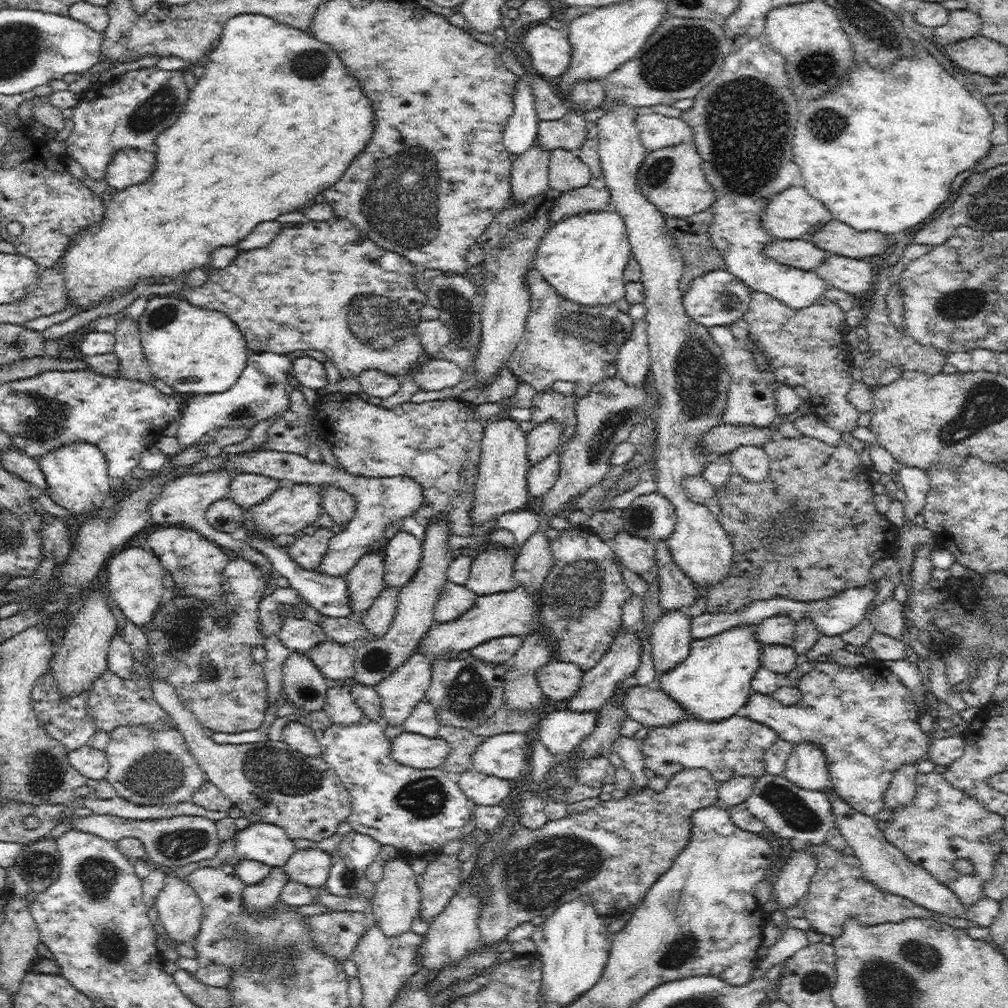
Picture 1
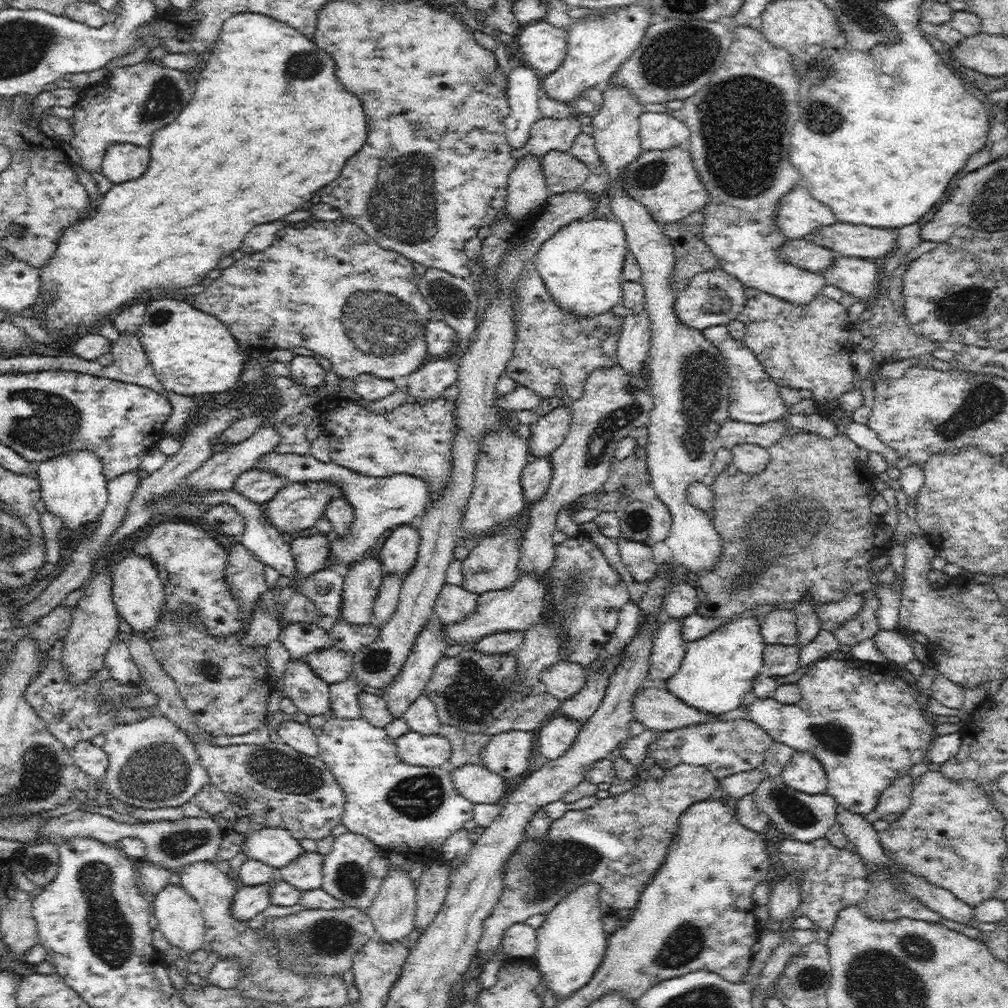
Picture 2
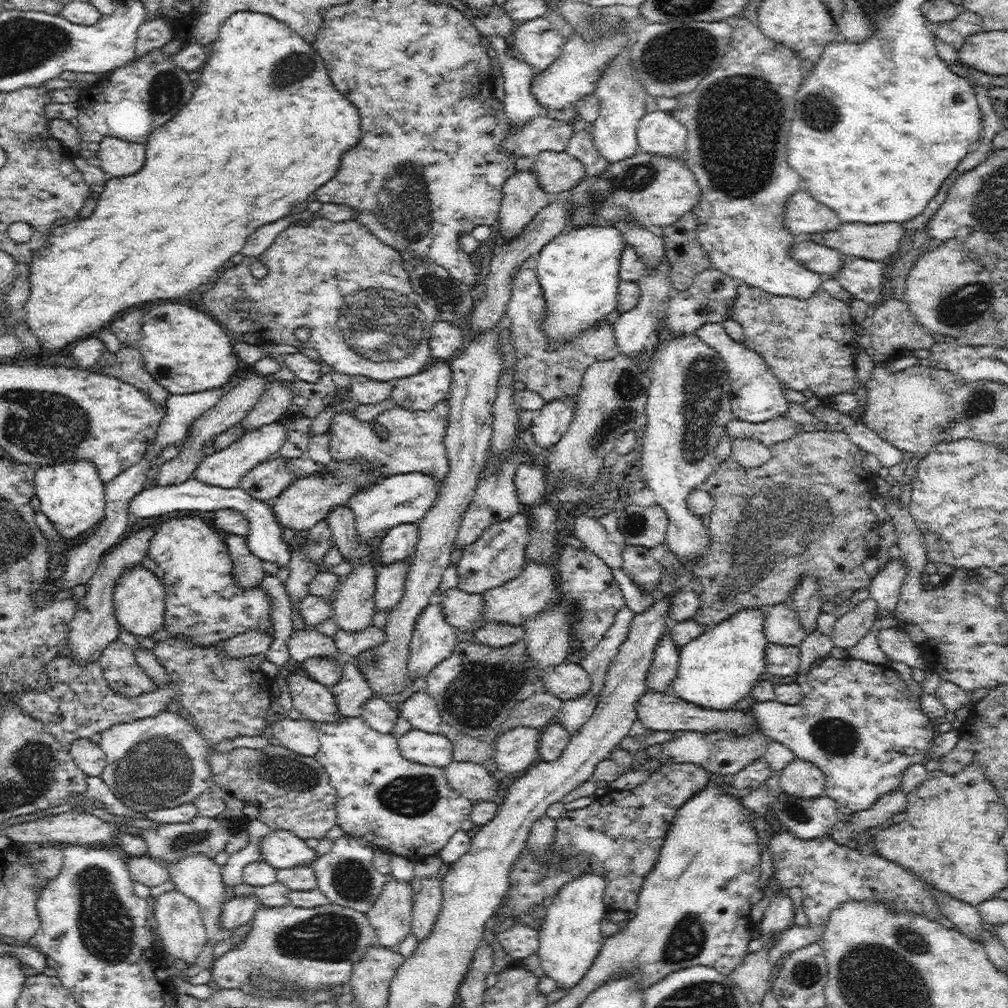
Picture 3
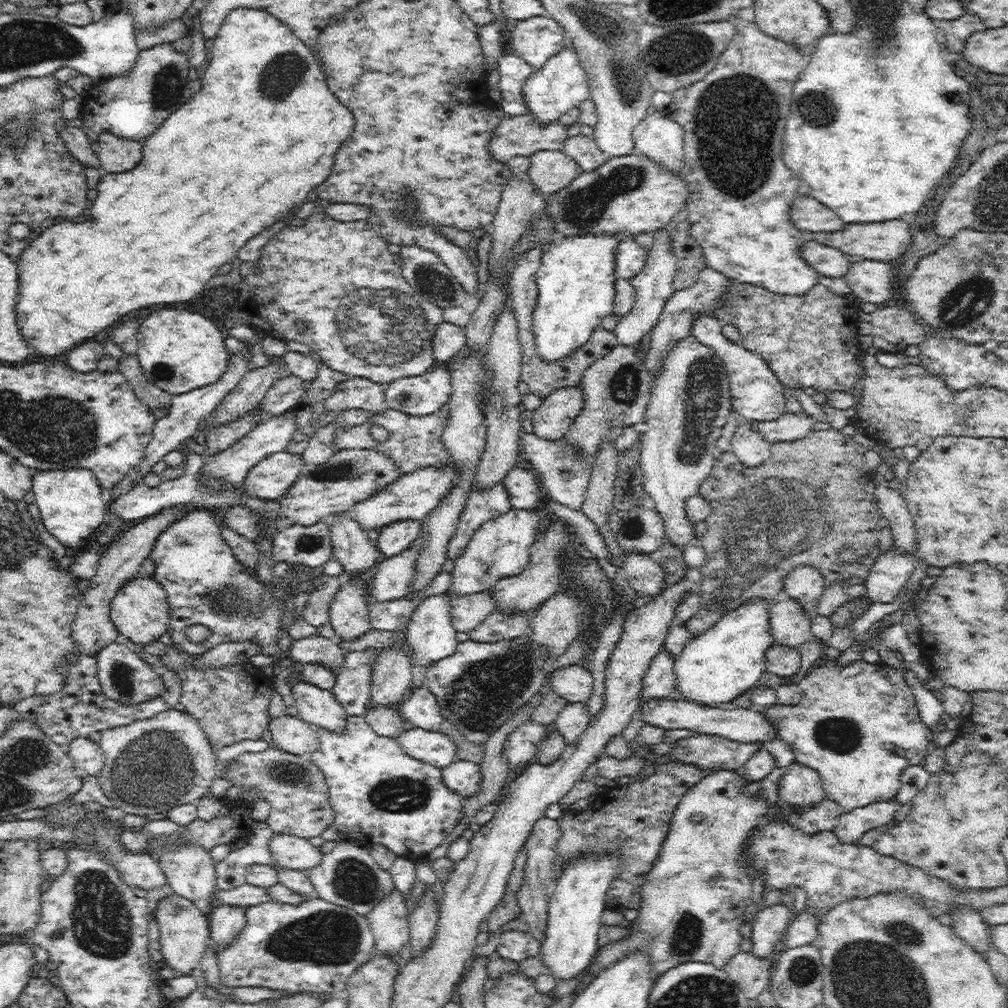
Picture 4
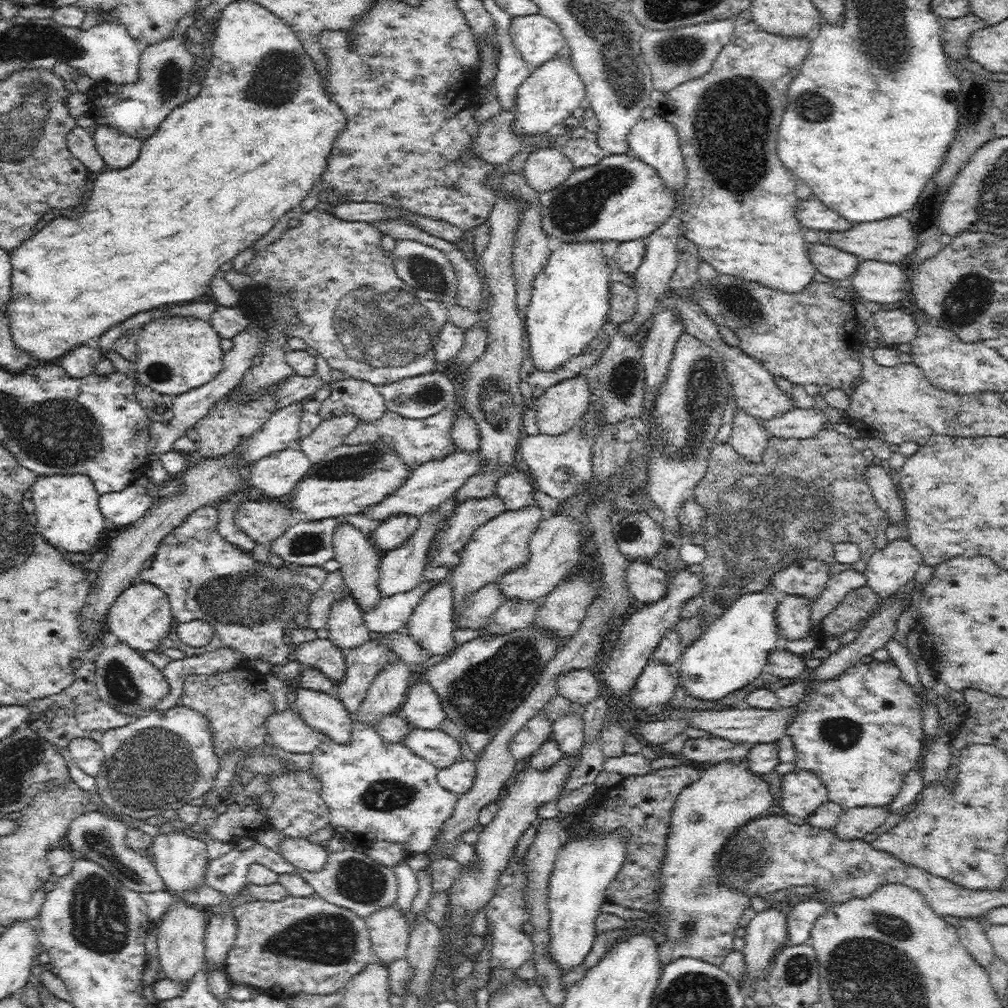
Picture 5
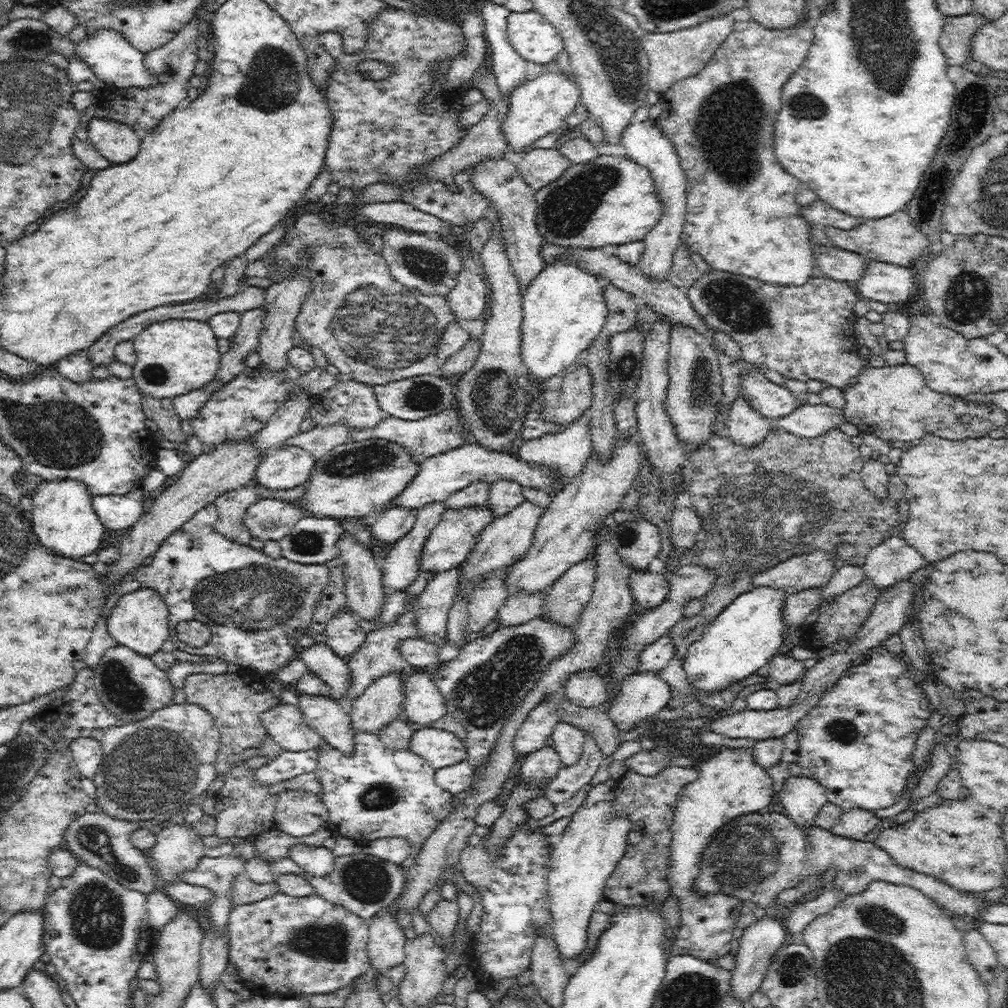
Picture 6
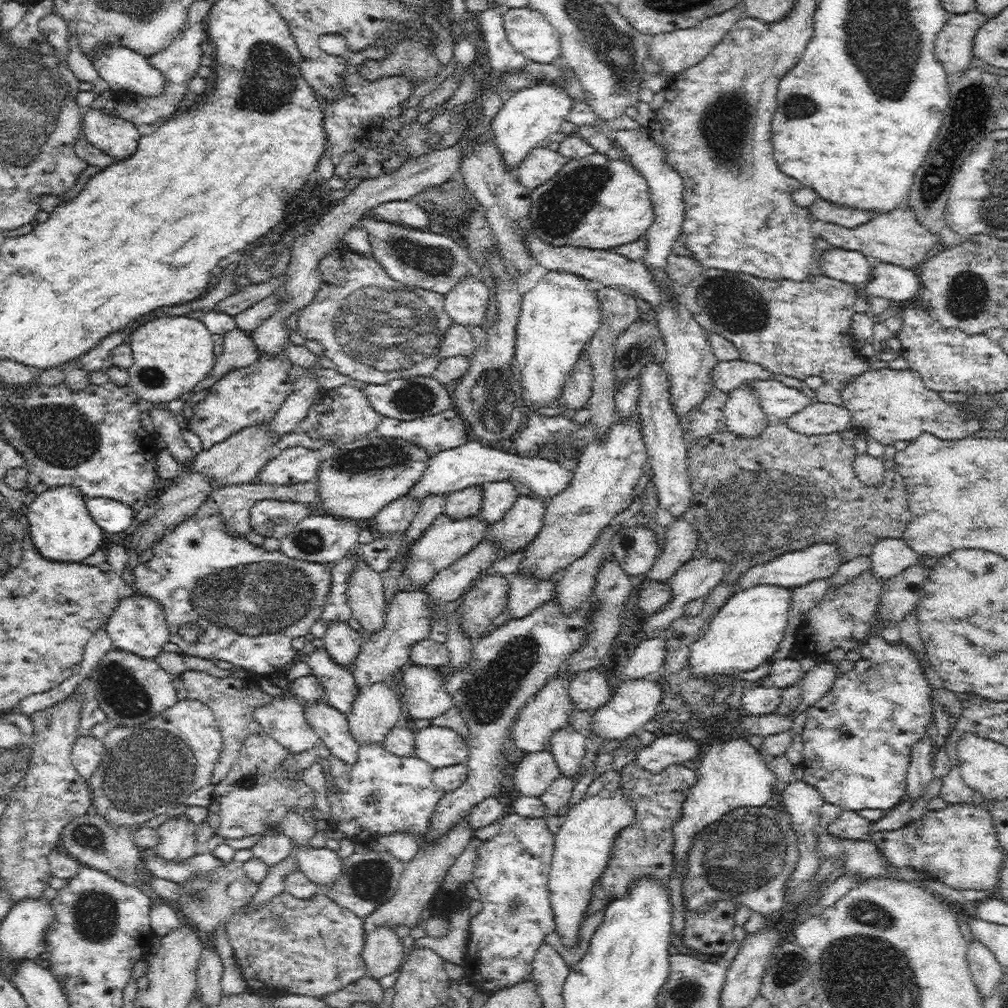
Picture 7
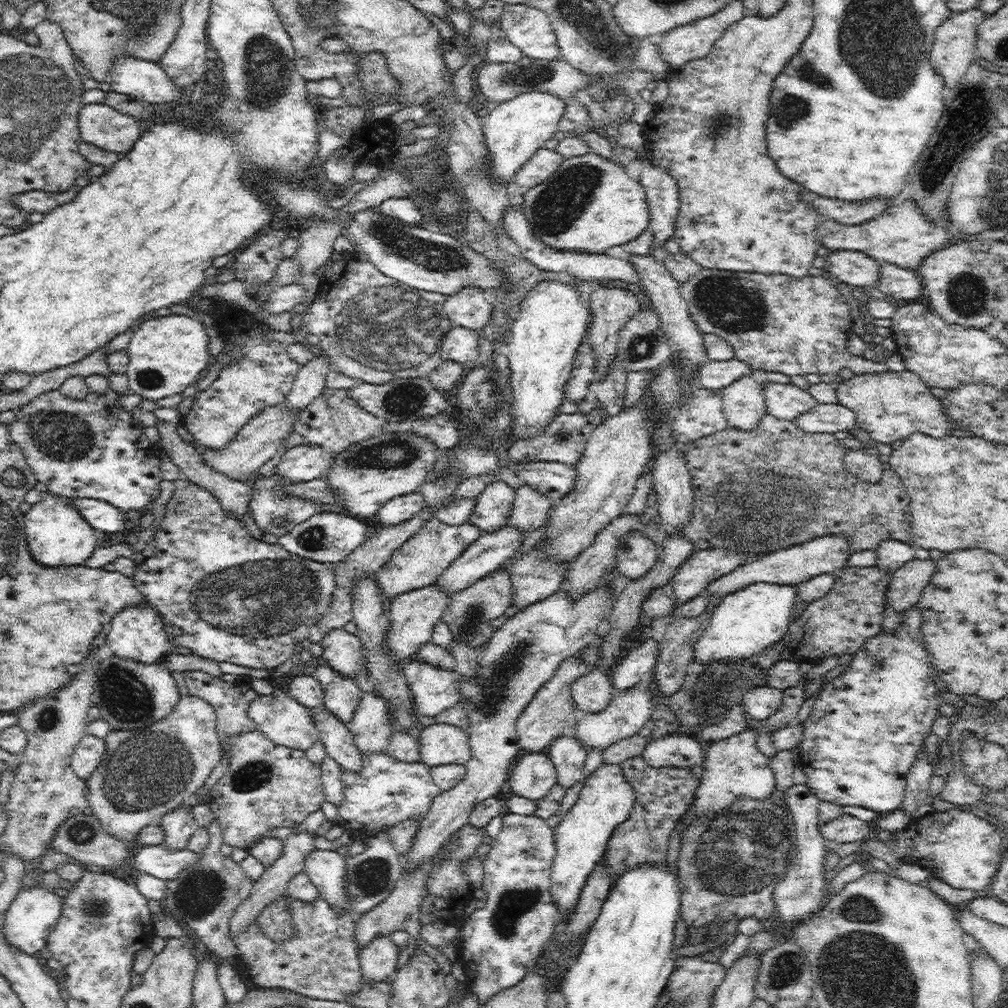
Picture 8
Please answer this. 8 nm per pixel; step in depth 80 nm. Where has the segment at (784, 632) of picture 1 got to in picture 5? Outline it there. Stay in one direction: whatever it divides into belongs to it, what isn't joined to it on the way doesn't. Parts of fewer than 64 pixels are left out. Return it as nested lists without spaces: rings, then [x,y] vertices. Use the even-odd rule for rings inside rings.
[[[788,595],[778,603],[775,615],[779,634],[787,640],[802,640],[812,634],[811,606],[814,600],[805,596]]]

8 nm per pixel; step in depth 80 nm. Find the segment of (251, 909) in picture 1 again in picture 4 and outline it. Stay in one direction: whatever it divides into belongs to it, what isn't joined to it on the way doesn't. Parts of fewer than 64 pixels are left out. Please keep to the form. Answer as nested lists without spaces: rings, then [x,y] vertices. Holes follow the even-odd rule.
[[[216,905],[209,919],[210,939],[208,946],[219,954],[218,946],[224,946],[240,934],[246,924],[246,907]]]

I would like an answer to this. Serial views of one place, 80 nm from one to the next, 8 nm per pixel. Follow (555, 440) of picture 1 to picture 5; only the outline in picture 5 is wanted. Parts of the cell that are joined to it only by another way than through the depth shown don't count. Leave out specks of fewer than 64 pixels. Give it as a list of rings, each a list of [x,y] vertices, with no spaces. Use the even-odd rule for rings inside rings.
[[[584,373],[578,377],[560,382],[555,386],[550,386],[546,393],[535,398],[535,417],[540,433],[558,436],[558,434],[564,434],[564,432],[578,426],[582,418],[588,414],[591,392],[590,383],[588,383],[588,378]]]

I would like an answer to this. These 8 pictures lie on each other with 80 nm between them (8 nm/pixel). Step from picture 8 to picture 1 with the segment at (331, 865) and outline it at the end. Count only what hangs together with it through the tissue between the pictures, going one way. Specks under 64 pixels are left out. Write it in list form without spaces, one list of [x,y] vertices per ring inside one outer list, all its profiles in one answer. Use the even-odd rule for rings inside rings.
[[[266,822],[250,823],[235,833],[235,861],[249,859],[272,867],[284,867],[296,852],[294,842],[281,827]]]

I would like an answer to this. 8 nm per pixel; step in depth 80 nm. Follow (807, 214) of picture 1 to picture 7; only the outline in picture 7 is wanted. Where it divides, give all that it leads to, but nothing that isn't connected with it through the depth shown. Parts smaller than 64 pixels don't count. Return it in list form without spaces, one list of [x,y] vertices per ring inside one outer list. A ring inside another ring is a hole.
[[[818,198],[814,204],[808,207],[815,220],[824,220],[827,223],[830,222],[844,228],[856,228],[868,222],[872,218],[870,214],[875,214],[875,212],[869,212],[869,210],[860,210],[826,202],[822,198]]]

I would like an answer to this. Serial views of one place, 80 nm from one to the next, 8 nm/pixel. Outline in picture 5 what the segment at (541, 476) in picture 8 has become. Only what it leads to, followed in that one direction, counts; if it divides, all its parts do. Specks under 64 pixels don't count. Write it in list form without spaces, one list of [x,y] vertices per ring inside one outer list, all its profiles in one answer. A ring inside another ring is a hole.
[[[455,450],[454,453],[422,463],[418,468],[412,469],[410,476],[406,478],[405,484],[399,489],[394,490],[388,497],[377,502],[376,505],[366,507],[363,514],[371,519],[382,522],[395,515],[410,515],[418,518],[431,512],[439,506],[454,497],[455,492],[474,474],[480,472],[485,467],[481,455],[477,452],[462,452]]]

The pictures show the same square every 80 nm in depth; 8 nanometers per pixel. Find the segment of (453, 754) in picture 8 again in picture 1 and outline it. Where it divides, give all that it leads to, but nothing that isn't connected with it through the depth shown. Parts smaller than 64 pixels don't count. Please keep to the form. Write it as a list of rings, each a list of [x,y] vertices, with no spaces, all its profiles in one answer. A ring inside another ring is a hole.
[[[407,731],[392,740],[392,759],[418,770],[443,768],[450,750],[447,740]]]

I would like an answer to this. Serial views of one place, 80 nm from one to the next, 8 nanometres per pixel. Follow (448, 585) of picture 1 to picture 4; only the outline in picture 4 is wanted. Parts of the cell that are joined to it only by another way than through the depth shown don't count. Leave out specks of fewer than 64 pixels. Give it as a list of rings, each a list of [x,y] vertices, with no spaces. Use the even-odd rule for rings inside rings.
[[[489,589],[466,596],[454,595],[451,598],[451,617],[453,627],[458,632],[469,633],[496,610],[494,597]]]

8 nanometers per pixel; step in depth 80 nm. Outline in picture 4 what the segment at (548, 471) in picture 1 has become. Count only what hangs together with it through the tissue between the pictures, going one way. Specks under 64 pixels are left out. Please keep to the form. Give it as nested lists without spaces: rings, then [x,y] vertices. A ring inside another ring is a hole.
[[[516,466],[507,472],[502,483],[514,509],[535,509],[545,499],[539,478],[533,470]]]

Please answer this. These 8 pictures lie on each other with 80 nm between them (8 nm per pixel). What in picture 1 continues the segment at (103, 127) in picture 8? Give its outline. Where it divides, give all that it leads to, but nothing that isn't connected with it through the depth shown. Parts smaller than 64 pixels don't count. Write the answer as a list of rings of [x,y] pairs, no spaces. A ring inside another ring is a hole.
[[[124,149],[114,154],[106,166],[105,180],[115,190],[126,186],[142,184],[150,178],[156,166],[155,152],[148,150]]]

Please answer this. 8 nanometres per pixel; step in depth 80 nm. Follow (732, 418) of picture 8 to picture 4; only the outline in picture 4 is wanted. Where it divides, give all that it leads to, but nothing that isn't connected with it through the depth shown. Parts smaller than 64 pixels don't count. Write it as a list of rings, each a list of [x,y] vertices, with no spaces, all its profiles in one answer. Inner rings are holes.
[[[738,417],[737,422],[729,449],[744,466],[757,467],[771,457],[771,443],[751,427],[750,420]]]

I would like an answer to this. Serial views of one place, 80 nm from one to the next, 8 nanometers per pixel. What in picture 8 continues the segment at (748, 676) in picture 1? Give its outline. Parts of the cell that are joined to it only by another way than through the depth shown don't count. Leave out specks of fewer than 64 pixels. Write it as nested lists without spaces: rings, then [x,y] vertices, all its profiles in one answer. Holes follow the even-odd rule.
[[[754,582],[721,597],[704,634],[696,641],[693,660],[712,664],[714,660],[750,662],[756,659],[786,634],[796,599],[796,586],[770,582]]]

